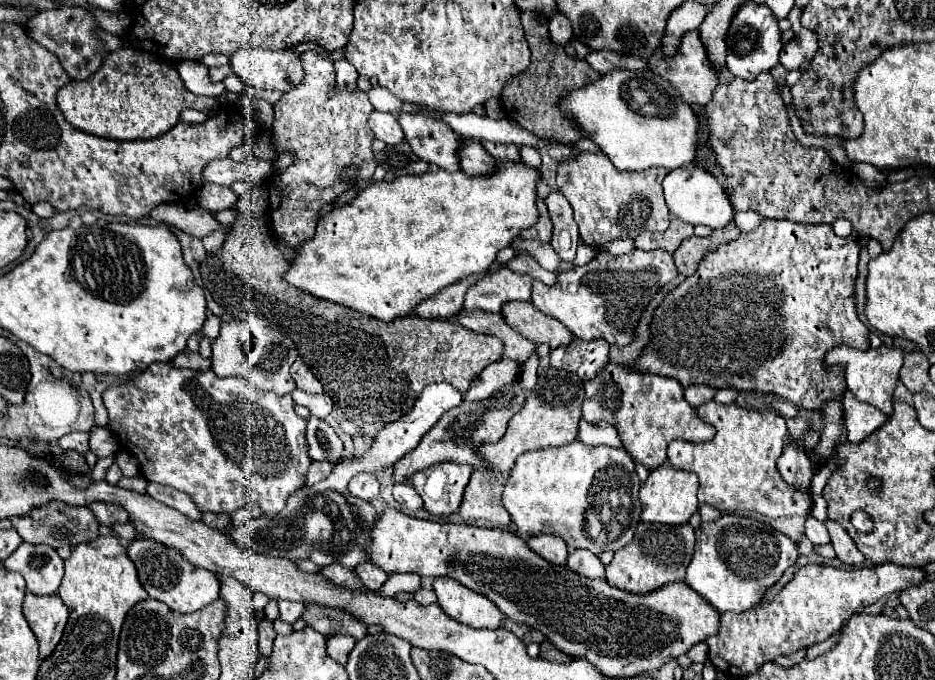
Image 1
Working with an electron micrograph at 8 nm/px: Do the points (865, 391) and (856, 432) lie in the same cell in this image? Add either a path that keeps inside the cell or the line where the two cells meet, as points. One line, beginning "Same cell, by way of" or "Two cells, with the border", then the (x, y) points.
Two cells, with the border (846, 390), (851, 391), (859, 401), (873, 405), (873, 407), (880, 409), (888, 416)

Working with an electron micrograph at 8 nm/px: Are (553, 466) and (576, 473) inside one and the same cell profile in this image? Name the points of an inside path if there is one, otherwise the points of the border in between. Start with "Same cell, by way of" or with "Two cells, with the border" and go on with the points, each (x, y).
Same cell, by way of (564, 473)

